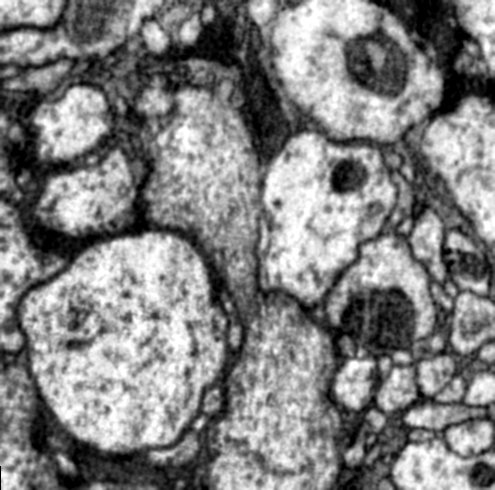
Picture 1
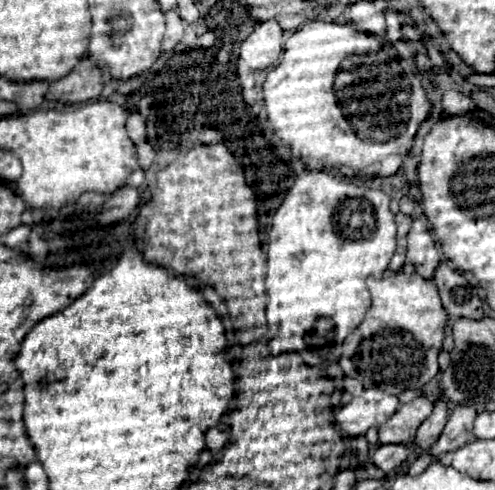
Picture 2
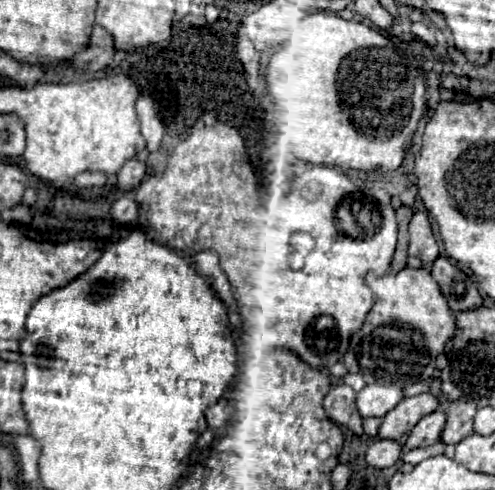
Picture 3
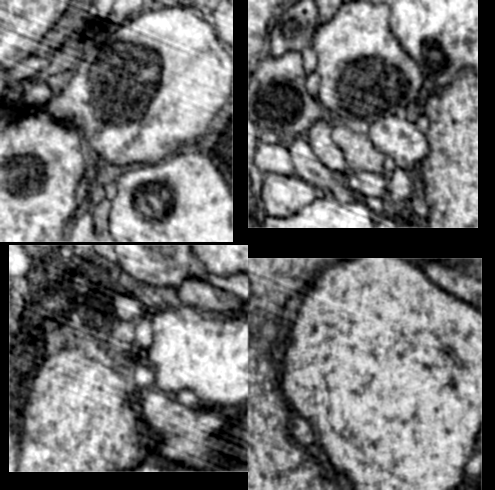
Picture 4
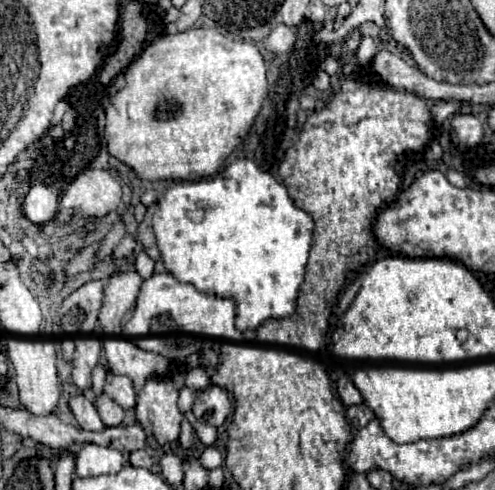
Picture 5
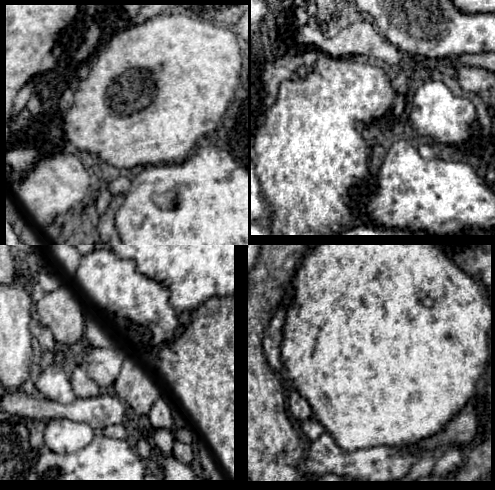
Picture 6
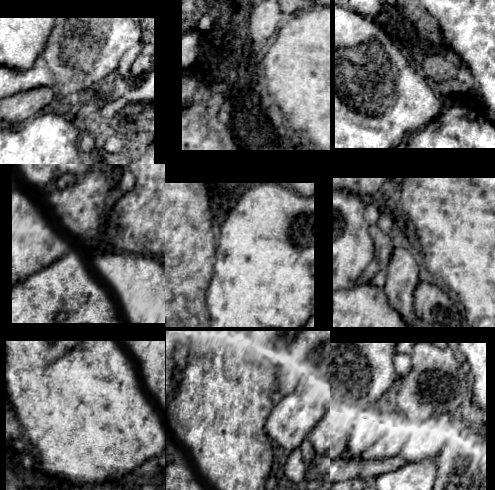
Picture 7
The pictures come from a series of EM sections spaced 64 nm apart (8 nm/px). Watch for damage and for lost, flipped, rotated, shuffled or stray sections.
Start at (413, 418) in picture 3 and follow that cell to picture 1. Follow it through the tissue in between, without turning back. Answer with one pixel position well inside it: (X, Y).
(397, 392)

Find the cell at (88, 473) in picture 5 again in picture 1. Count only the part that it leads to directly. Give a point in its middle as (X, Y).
(477, 436)

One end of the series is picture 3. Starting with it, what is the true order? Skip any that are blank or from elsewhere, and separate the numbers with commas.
3, 2, 4, 7, 1, 6, 5

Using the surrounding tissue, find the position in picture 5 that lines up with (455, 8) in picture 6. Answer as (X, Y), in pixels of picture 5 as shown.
(485, 37)

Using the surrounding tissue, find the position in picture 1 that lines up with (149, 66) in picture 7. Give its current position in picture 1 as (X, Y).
(177, 24)

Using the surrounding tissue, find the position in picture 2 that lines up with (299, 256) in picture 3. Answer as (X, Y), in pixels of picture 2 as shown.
(298, 262)

